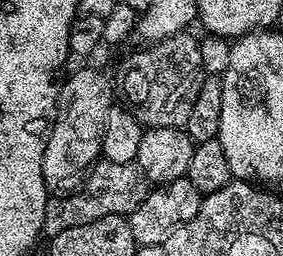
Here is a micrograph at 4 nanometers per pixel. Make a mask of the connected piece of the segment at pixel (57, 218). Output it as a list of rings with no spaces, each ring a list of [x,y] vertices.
[[[103,159],[97,160],[96,164],[92,166],[83,185],[79,190],[79,193],[81,192],[80,197],[72,197],[76,195],[49,196],[46,203],[46,215],[44,216],[44,233],[49,238],[66,231],[66,227],[82,227],[82,223],[94,223],[94,219],[102,219],[106,215],[123,217],[130,214],[134,211],[134,207],[138,207],[138,203],[142,203],[142,199],[146,199],[150,188],[149,182],[145,181],[144,174],[136,168],[135,164],[123,165],[122,163],[114,163]]]

